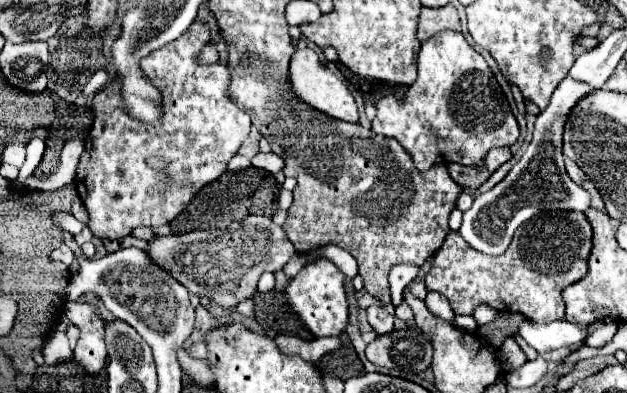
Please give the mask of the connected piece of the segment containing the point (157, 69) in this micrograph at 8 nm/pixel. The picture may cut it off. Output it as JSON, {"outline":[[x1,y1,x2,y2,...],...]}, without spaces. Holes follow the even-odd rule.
{"outline":[[197,20,179,40,151,52,141,62,141,70,153,80,155,86,159,86,163,94,163,118,157,126,147,128,145,124,139,126,135,120,131,122,131,116,127,116,127,112,121,108,117,84,107,84,103,90,95,94,93,100,95,120,89,138,85,140,85,152,81,154,75,178,79,196,89,214,87,226,95,238,119,240,139,226,157,228,169,224,175,216,183,212,183,208,191,202,197,190,213,182,215,176,219,176,219,172,225,172,227,162,237,154,239,146,249,136,251,118,247,116,247,112,237,108,237,104,227,96,229,78,231,78,227,64,221,60,207,66,199,62,199,54,203,46,207,46,209,42,211,42,209,24],[149,154,163,156,169,162,169,168,165,172,155,172,149,166,145,166,145,158]]}

